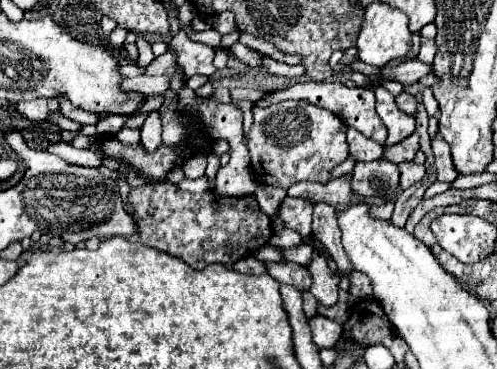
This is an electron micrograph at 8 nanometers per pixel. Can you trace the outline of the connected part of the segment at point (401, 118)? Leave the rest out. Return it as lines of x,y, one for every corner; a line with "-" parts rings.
375,87
373,91
377,97
377,115
389,129
389,137
387,137
385,145
395,145
395,143
403,141
405,137
409,137
415,131
415,117
409,117
407,113
403,113
395,105
395,97
387,89

